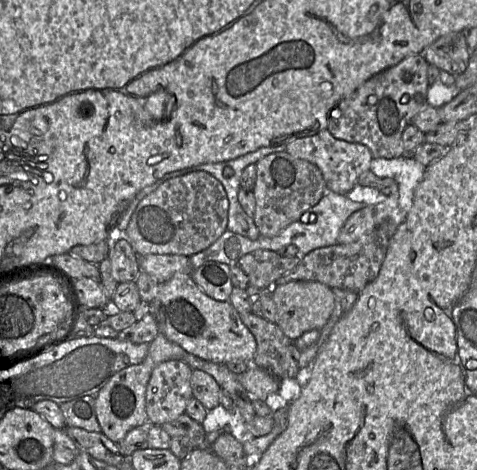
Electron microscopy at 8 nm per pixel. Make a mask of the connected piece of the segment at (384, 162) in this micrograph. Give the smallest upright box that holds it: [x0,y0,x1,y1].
[370,155,426,215]

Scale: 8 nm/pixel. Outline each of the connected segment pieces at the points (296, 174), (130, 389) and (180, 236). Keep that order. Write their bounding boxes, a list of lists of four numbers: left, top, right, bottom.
[[253,152,327,238],[95,333,197,443],[123,171,229,257]]

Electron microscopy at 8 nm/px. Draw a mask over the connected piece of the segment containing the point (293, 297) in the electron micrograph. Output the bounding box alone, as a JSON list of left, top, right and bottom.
[271,281,334,341]

